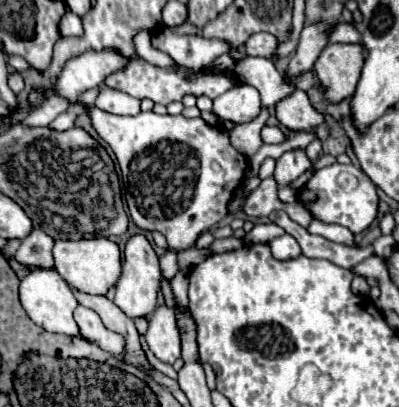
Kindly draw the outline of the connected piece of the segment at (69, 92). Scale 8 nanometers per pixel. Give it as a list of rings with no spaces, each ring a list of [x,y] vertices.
[[[86,52],[64,66],[62,76],[54,82],[56,92],[74,102],[84,90],[100,86],[108,72],[122,68],[126,62],[128,60],[116,56],[116,52]]]

